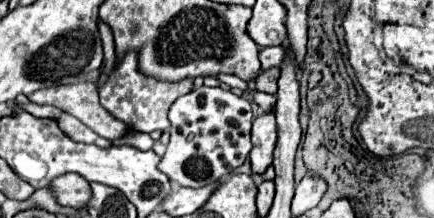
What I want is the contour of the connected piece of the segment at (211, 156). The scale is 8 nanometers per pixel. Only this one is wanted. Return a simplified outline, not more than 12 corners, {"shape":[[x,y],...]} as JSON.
{"shape":[[195,88],[171,104],[157,166],[213,184],[251,152],[251,102]]}

